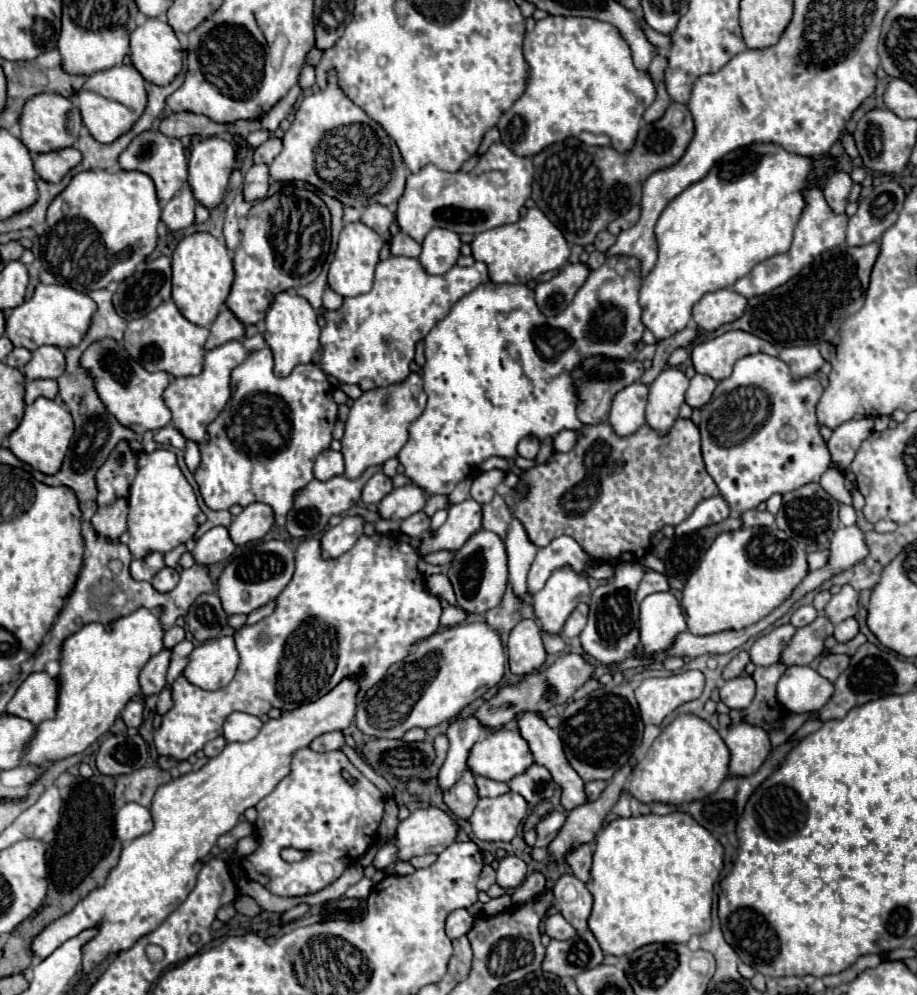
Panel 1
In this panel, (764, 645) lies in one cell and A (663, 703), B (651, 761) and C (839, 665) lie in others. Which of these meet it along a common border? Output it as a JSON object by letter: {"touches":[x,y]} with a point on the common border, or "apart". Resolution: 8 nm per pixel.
{"A":"apart","B":"apart","C":"apart"}

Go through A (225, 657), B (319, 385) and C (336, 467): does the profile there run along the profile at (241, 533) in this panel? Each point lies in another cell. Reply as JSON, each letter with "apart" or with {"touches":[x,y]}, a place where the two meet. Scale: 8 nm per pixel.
{"A":"apart","B":{"touches":[268,506]},"C":"apart"}

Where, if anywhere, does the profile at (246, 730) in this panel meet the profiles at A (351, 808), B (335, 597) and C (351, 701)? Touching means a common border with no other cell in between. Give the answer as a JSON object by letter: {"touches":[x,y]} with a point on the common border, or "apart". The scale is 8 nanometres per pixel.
{"A":"apart","B":{"touches":[237,711]},"C":{"touches":[246,741]}}

